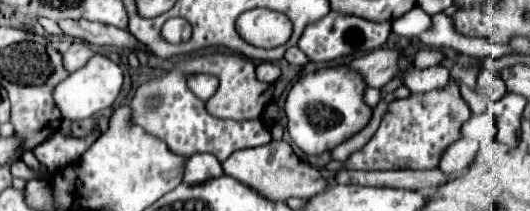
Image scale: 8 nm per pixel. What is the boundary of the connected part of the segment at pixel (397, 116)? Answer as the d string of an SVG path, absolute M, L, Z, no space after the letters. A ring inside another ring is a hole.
M448 81L442 89L410 95L408 99L396 99L388 105L388 111L374 133L374 137L346 161L346 169L436 169L442 153L460 139L462 125L470 119L472 111L460 95L456 81Z

